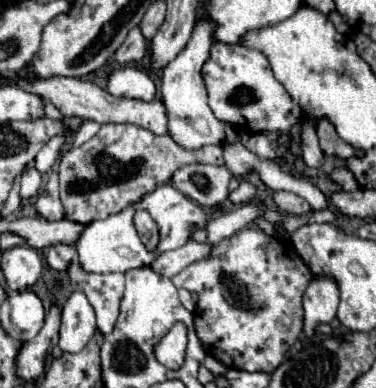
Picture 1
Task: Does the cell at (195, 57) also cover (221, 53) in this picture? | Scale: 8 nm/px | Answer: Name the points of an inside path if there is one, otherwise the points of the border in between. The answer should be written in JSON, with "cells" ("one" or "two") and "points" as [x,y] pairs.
{"cells":"two","points":[[215,41],[210,50],[210,59],[202,68],[202,74],[208,89],[210,108],[214,112],[214,116],[224,123]]}

